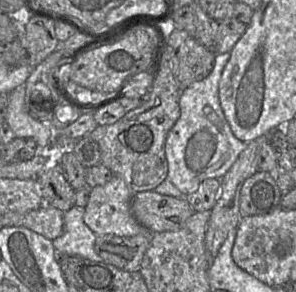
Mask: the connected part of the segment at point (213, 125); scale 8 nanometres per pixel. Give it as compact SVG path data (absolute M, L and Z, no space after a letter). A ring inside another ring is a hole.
M230 53L216 54L210 75L181 92L180 117L169 131L165 142L168 175L154 191L181 198L194 193L206 179L221 179L247 147L233 134L219 100L219 82L230 59Z

